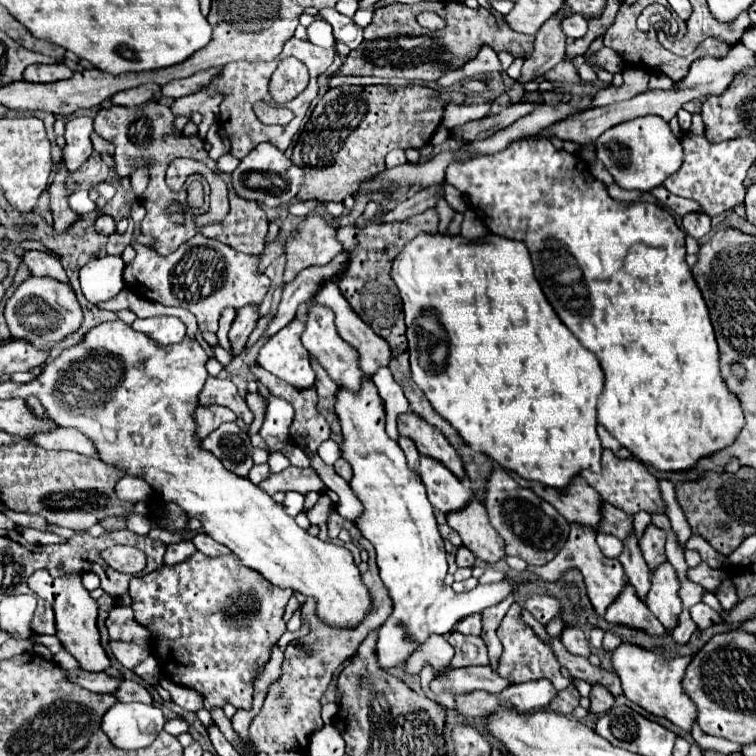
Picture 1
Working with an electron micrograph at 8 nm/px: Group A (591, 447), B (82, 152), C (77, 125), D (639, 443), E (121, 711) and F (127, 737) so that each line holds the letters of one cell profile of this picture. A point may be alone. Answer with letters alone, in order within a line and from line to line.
A
B C
D
E F

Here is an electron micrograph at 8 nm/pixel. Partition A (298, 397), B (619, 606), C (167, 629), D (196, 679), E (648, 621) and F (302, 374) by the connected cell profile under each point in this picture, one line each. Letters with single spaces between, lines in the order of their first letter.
A
B E
C D
F

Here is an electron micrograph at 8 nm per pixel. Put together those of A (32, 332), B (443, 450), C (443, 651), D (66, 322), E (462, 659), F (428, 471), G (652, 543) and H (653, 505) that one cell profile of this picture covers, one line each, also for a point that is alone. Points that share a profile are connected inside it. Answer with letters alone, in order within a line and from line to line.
A D
B
C
E
F
G
H

